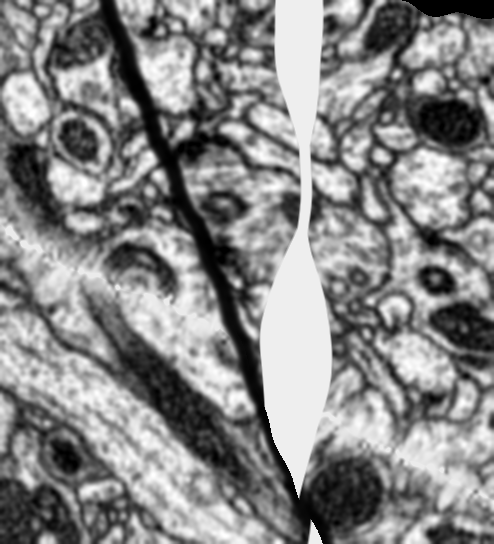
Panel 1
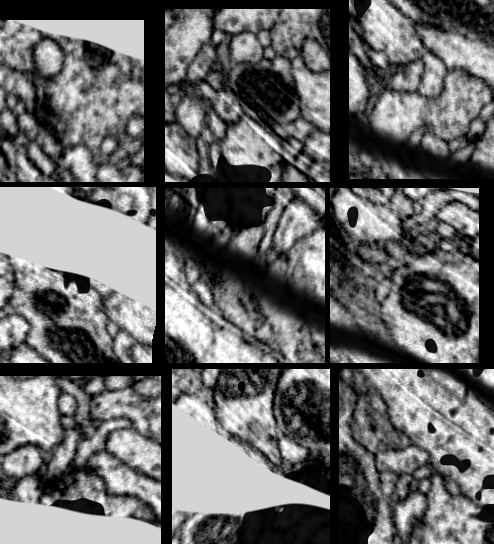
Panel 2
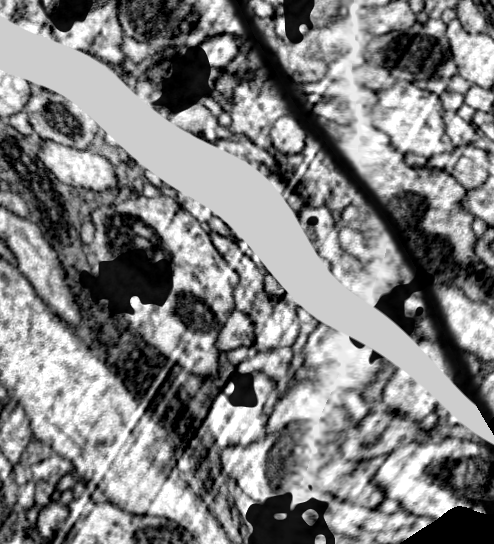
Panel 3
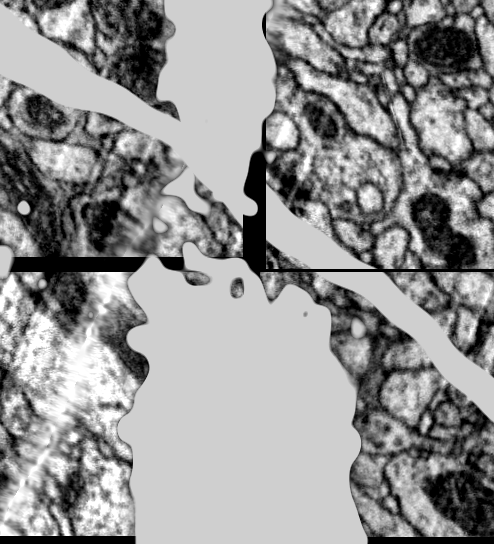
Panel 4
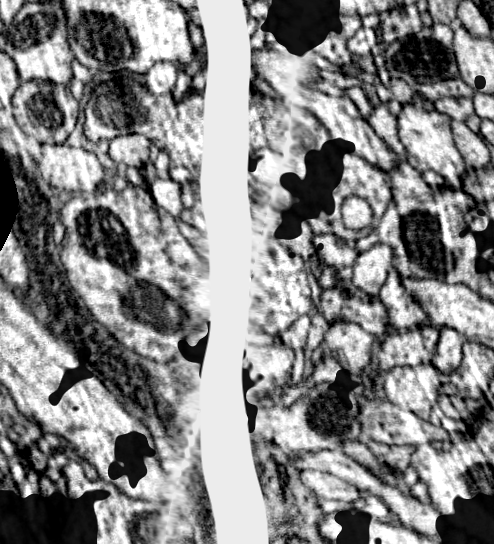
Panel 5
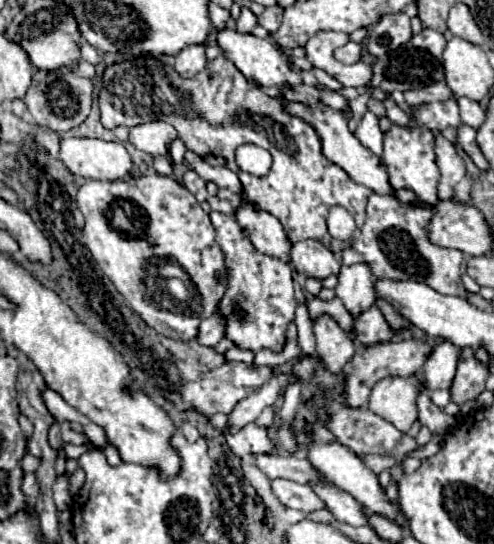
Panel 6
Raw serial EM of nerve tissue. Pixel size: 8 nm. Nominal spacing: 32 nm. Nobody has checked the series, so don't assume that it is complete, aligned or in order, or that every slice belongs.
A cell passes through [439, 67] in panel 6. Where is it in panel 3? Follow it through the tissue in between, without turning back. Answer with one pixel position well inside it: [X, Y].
[421, 54]

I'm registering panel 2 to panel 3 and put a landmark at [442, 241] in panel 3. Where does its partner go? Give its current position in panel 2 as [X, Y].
[82, 336]

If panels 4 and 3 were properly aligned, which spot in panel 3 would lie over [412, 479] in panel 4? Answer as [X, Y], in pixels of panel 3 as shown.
[423, 470]

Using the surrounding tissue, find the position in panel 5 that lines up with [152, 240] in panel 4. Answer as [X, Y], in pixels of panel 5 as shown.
[137, 268]

